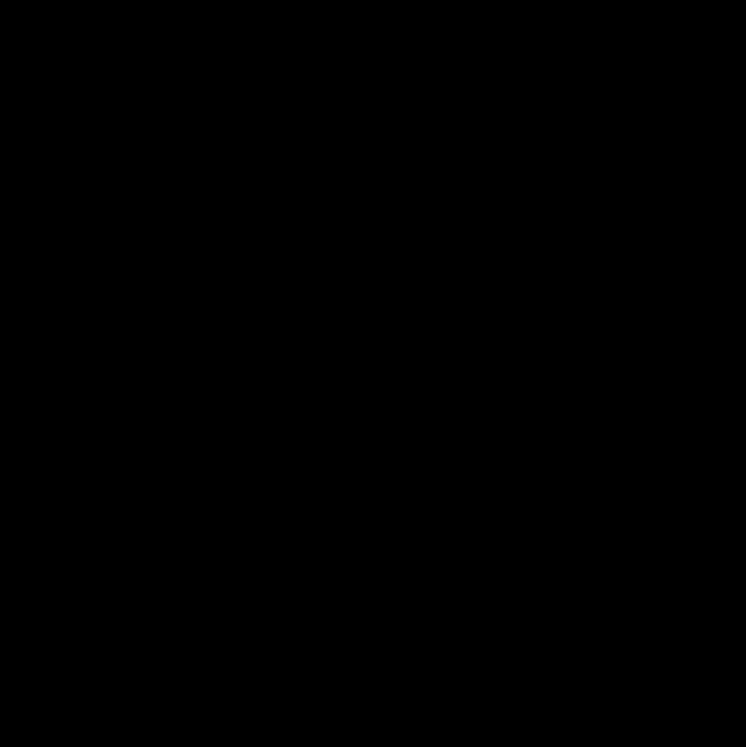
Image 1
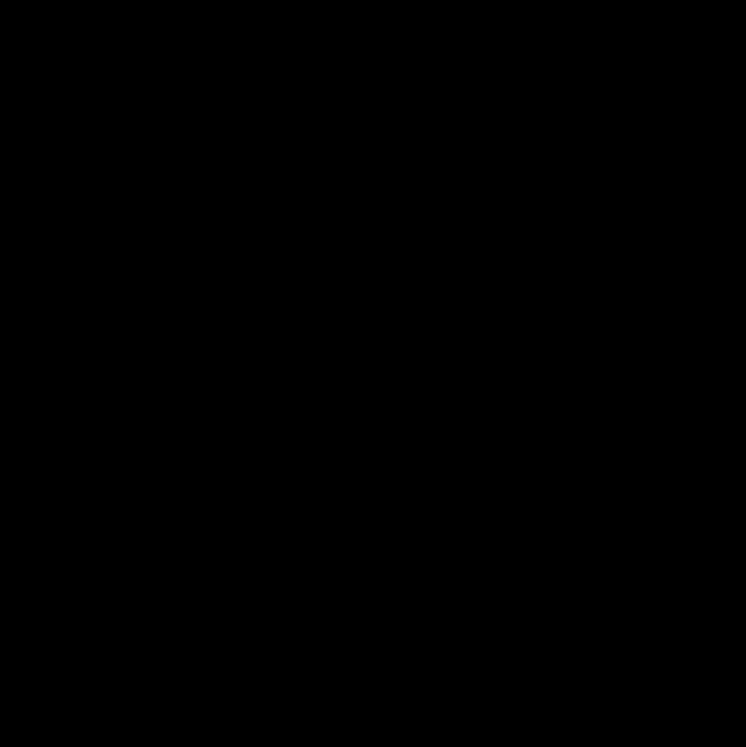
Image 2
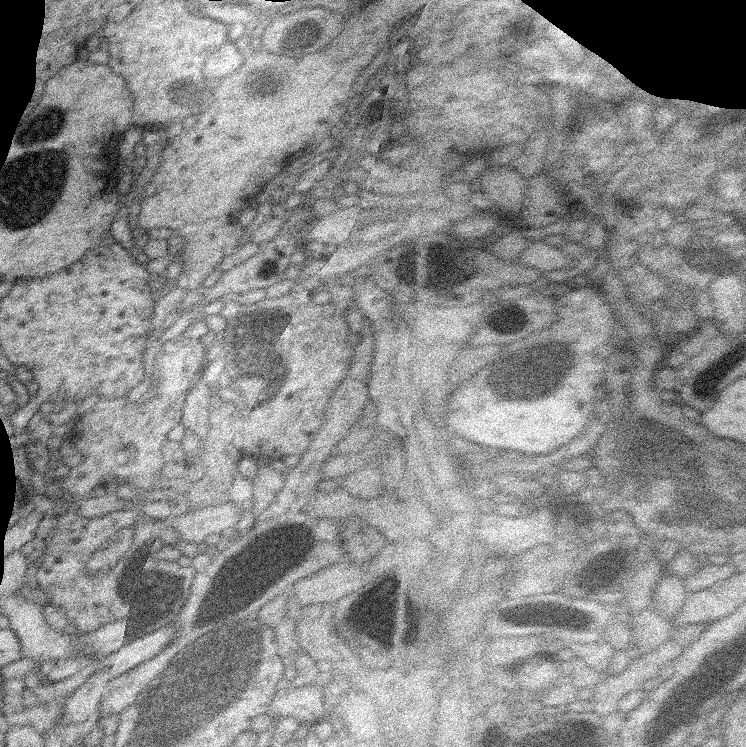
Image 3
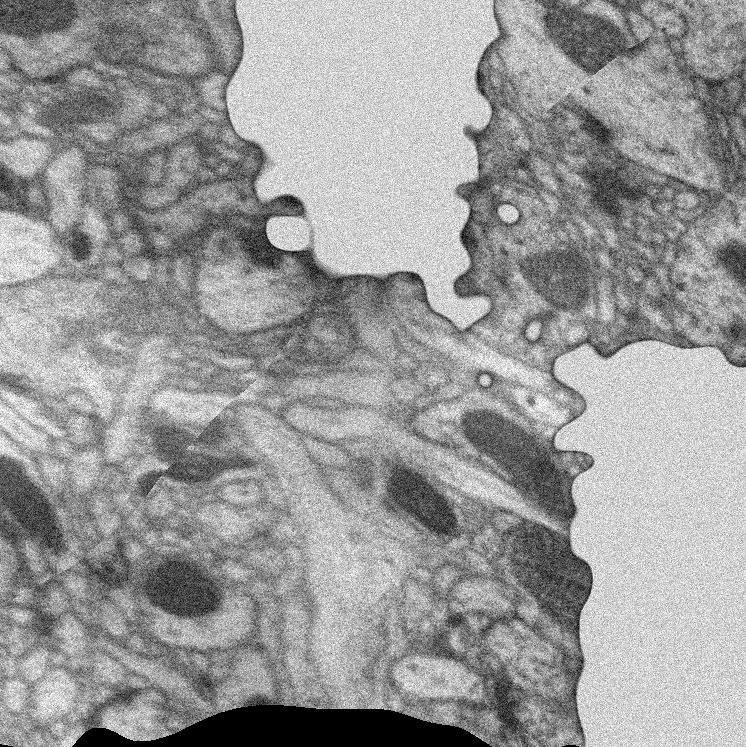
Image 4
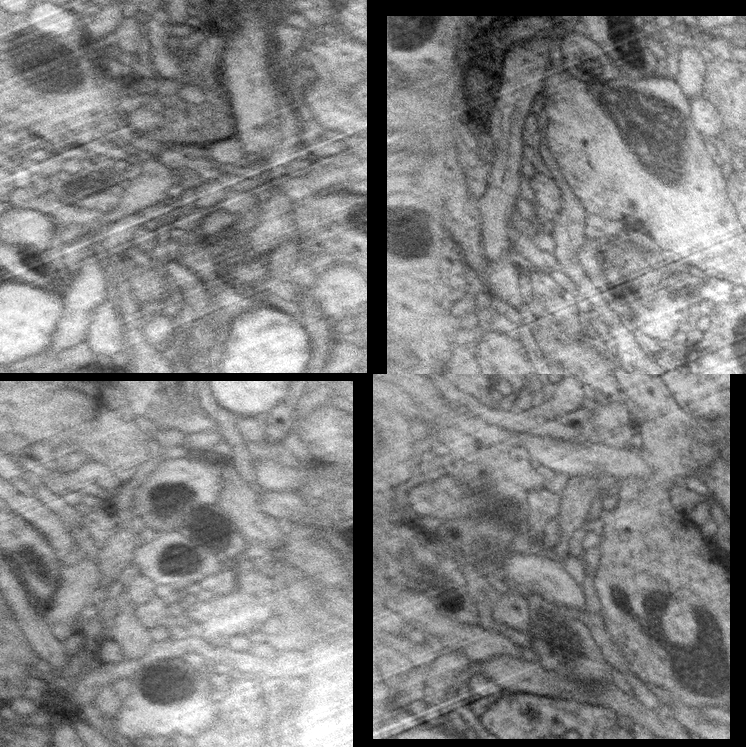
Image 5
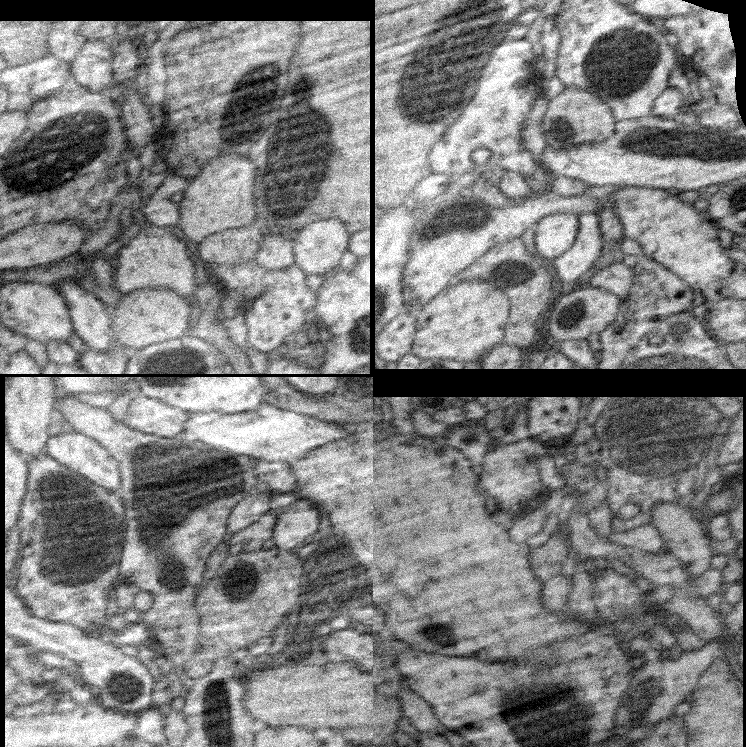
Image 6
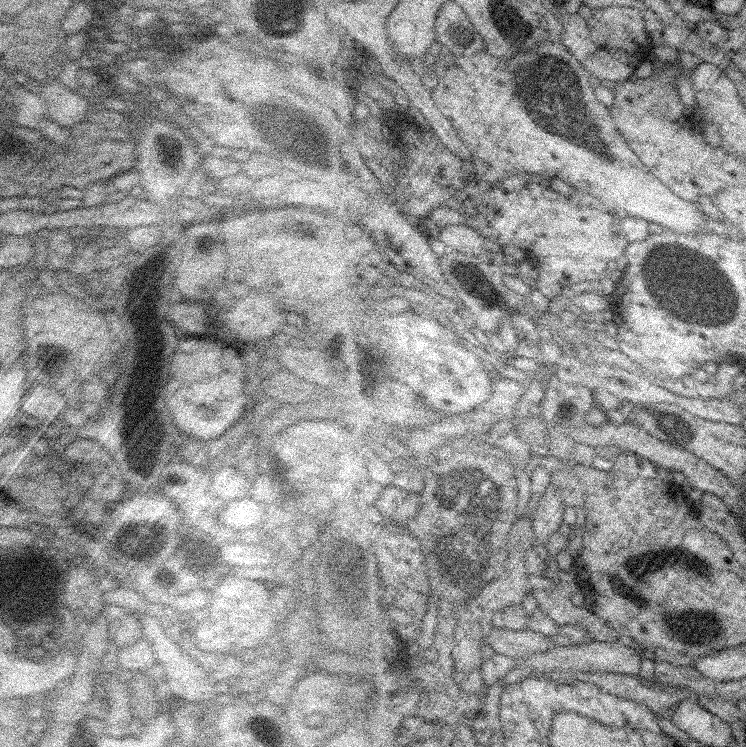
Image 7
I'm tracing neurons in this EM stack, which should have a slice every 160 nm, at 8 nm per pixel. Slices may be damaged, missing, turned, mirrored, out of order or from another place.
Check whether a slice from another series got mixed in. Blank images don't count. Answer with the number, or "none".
6

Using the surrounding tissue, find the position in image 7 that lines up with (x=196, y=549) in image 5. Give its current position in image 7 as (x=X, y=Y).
(x=187, y=572)

